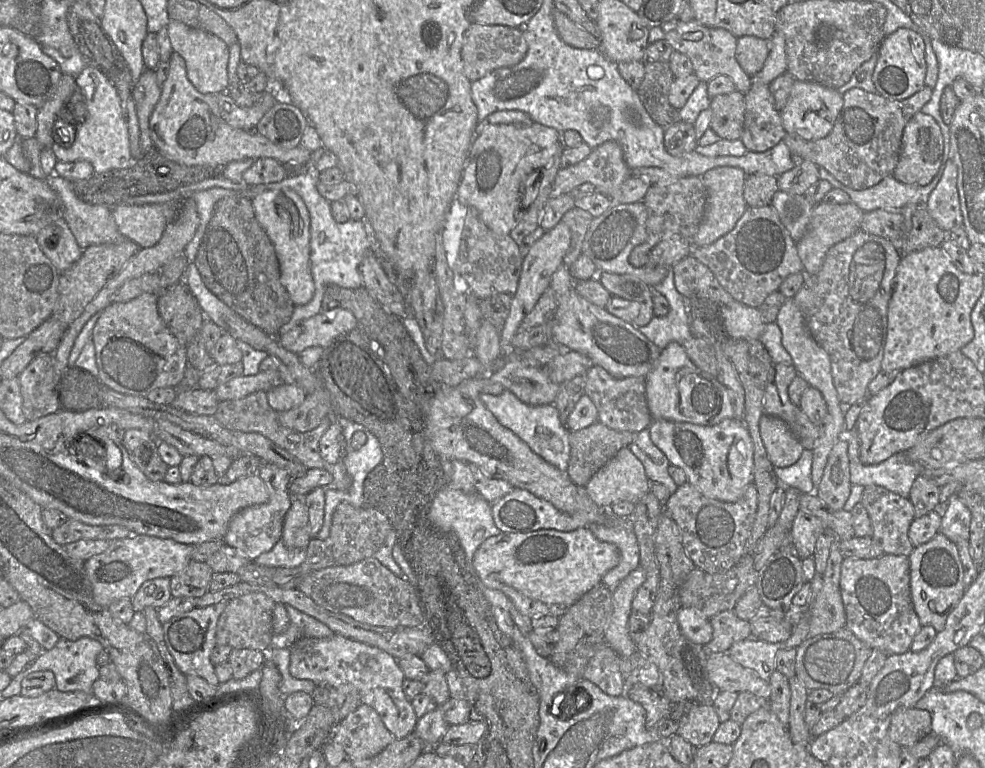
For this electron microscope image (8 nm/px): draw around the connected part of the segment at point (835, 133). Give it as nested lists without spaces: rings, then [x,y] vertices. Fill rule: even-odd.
[[[924,86],[920,91],[904,100],[889,100],[878,94],[866,92],[861,88],[851,88],[843,95],[843,107],[830,133],[821,139],[808,141],[797,160],[809,160],[818,167],[825,168],[839,182],[854,190],[865,190],[892,173],[900,155],[901,139],[905,125],[912,116],[931,99],[932,88]]]

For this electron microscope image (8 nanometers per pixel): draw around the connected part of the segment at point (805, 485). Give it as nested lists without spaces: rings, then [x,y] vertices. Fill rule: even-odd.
[[[804,449],[798,461],[788,467],[774,467],[774,473],[779,480],[779,485],[794,487],[803,494],[810,494],[814,490],[811,479],[813,452]]]

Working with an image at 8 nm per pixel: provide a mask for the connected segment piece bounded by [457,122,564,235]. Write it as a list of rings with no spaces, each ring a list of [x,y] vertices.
[[[536,122],[530,125],[490,124],[472,141],[457,190],[457,199],[468,207],[474,207],[479,218],[492,232],[497,235],[509,235],[517,224],[518,212],[522,208],[523,196],[520,186],[523,180],[531,173],[540,172],[552,162],[552,158],[563,148],[561,134],[552,127]]]

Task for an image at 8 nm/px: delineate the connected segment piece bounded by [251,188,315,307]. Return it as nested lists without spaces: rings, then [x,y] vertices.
[[[283,188],[265,191],[252,200],[255,217],[271,240],[280,266],[281,283],[296,306],[306,305],[315,294],[310,266],[310,215],[302,198]]]

